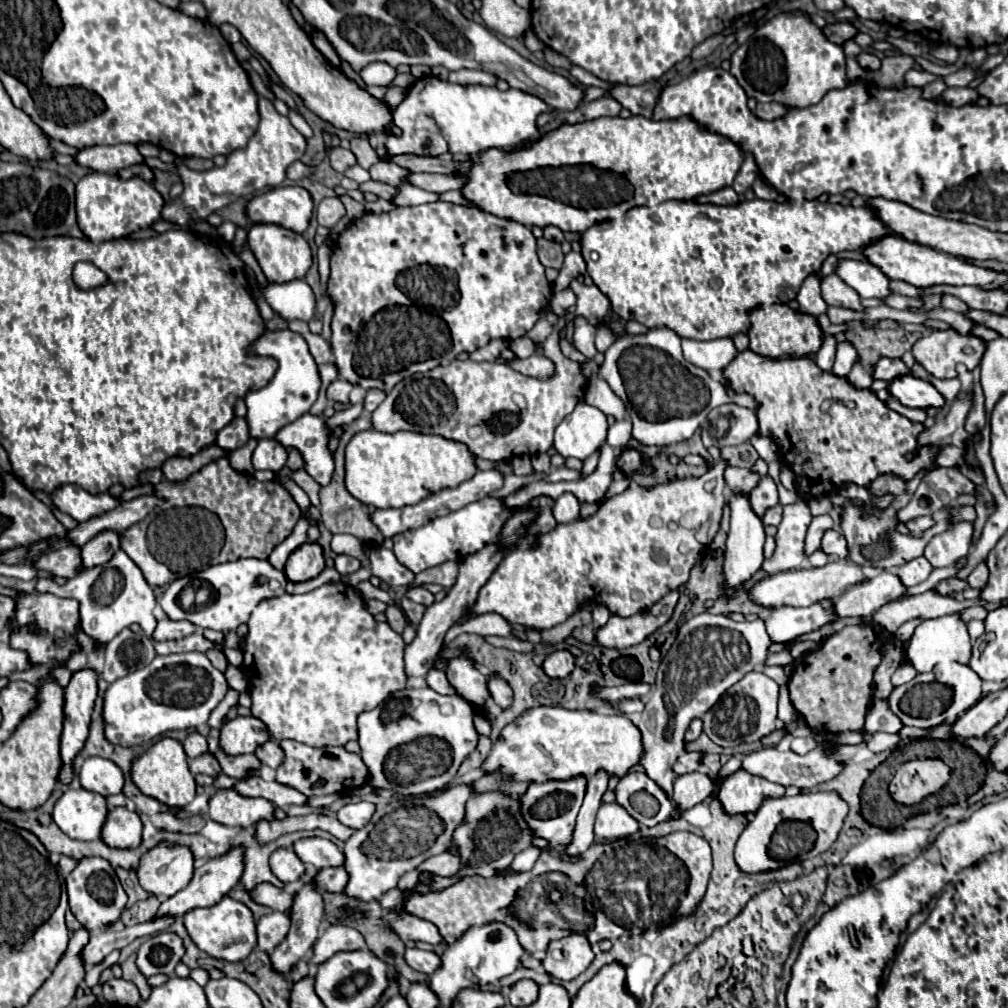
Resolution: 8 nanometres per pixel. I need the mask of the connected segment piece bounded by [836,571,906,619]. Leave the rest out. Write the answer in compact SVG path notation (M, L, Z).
M888 571L854 585L842 597L836 599L836 617L868 617L888 601L906 593L900 579Z

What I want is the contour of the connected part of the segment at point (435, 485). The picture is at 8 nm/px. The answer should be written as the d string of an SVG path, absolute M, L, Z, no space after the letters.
M368 429L356 433L346 447L346 489L374 509L414 505L444 487L456 487L472 479L474 473L476 457L472 451L464 443L448 441L440 435L412 431L380 433Z

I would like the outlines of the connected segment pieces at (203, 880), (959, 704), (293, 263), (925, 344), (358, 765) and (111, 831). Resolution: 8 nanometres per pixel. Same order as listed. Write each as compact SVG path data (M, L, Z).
M236 847L236 849L228 851L226 855L222 855L222 857L218 857L218 859L210 859L208 863L204 863L202 867L198 867L198 869L194 871L194 877L192 877L192 881L188 883L188 887L184 887L180 893L168 897L168 899L160 905L160 909L158 909L158 913L156 913L156 919L158 919L158 917L166 917L166 915L168 915L168 917L174 917L174 919L182 919L188 911L192 911L192 909L196 909L196 907L212 907L212 905L216 905L224 895L228 895L228 891L230 891L232 887L236 887L236 883L238 883L238 879L240 879L240 875L242 875L242 869L244 869L242 855L244 855L244 849L242 849L242 847Z
M952 663L952 665L946 665L946 667L938 665L932 671L932 681L952 687L952 701L936 717L922 719L920 721L922 727L934 727L934 725L940 725L944 721L952 721L962 711L970 709L982 697L982 691L980 691L982 679L968 665L960 665L960 663Z
M266 223L252 225L248 229L248 245L270 283L288 283L294 279L302 279L312 265L312 253L308 241L300 233L288 231L280 225L266 225Z
M954 329L932 331L914 343L912 355L916 363L920 363L934 377L952 379L956 377L958 363L966 365L968 371L980 363L984 355L984 343L978 337L960 335Z
M280 741L280 747L286 753L286 761L276 769L276 781L288 785L304 795L328 795L342 793L350 787L362 787L368 779L368 767L362 757L356 753L348 753L344 747L322 747L314 749L298 741Z
M114 807L102 827L102 841L116 849L136 849L142 841L142 821L126 807Z

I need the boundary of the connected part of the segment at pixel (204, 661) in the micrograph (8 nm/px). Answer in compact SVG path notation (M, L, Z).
M204 653L158 655L150 665L108 685L102 703L104 735L112 745L136 747L168 731L194 729L208 721L208 715L224 699L226 691L224 673L212 667Z

